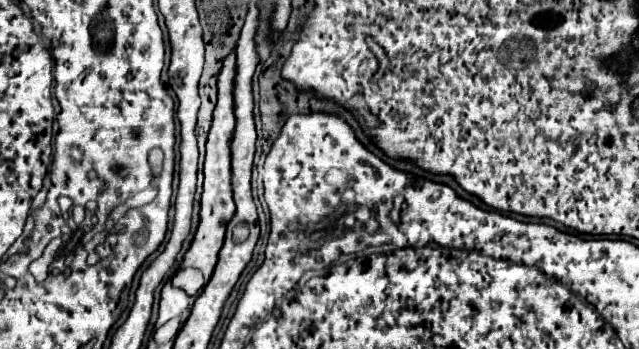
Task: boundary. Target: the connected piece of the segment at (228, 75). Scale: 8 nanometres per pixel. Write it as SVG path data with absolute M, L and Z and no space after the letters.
M230 54L224 62L224 68L218 78L218 104L212 118L212 128L206 142L206 162L204 162L204 190L200 198L200 224L194 234L194 240L188 248L188 252L182 258L180 268L200 268L204 272L204 278L208 280L212 276L212 270L218 260L218 252L224 244L224 232L226 224L234 216L234 200L232 200L232 186L230 186L230 140L234 132L234 104L232 104L232 90L234 90L234 68L236 68L236 54Z

